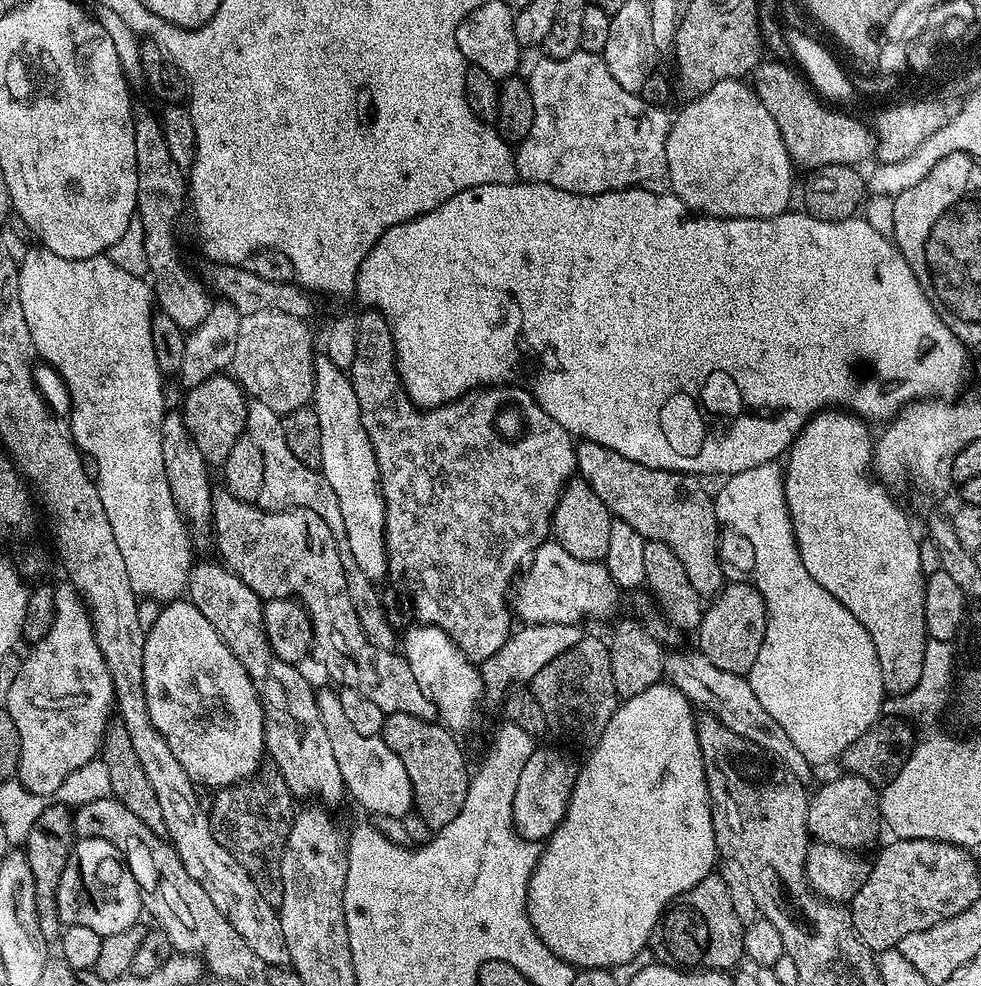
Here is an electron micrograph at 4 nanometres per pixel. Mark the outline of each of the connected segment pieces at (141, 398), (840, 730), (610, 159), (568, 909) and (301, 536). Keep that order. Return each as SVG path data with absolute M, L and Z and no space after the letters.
M35 246L25 254L24 260L19 261L18 286L20 287L20 301L22 314L26 314L26 322L30 330L32 346L37 357L40 356L64 379L68 387L68 396L72 399L72 420L70 431L72 441L85 457L92 457L98 462L98 476L95 480L98 498L102 498L102 506L106 510L106 518L110 518L110 526L114 530L114 542L118 542L118 551L122 554L122 562L126 562L126 574L130 578L130 586L138 598L171 602L185 595L188 587L188 574L194 563L192 557L192 540L188 537L189 525L184 516L176 508L174 498L171 497L170 486L164 476L162 460L162 422L166 411L164 405L165 377L158 370L158 358L154 358L154 338L152 337L152 314L154 311L154 297L151 283L143 276L128 274L126 270L116 266L107 254L94 258L71 260L58 258L50 249Z
M779 463L754 466L727 477L714 492L716 515L724 528L738 530L754 546L754 577L752 582L763 596L767 608L766 635L747 679L766 712L785 730L794 746L814 766L839 759L880 719L886 699L878 652L869 632L842 602L818 584L806 572L792 529L786 506L784 470Z
M581 50L570 54L570 58L543 59L526 76L534 98L534 126L530 126L530 134L526 134L514 152L517 177L524 182L549 184L583 196L620 192L623 188L667 193L670 188L666 158L669 113L658 106L650 106L650 102L637 93L622 90L614 74L610 74L603 55Z
M659 682L643 690L640 694L625 699L617 707L616 712L606 722L606 730L602 730L592 752L585 764L579 765L574 790L570 794L570 802L566 806L564 821L552 831L543 845L540 861L536 863L534 874L528 887L528 917L542 942L558 958L562 958L577 969L606 968L613 970L620 964L630 962L643 948L649 947L650 939L654 936L669 904L681 896L686 890L698 886L702 878L713 875L718 857L716 835L712 825L712 799L708 797L708 783L704 773L702 750L698 746L696 733L697 713L692 713L694 704L681 694L673 684Z
M220 490L212 497L211 531L216 531L216 546L220 550L219 559L227 567L258 594L261 600L274 598L295 598L304 605L312 623L312 650L324 672L340 688L358 690L358 694L366 694L370 702L378 705L378 710L385 714L414 714L414 718L436 720L438 713L436 704L422 690L418 678L414 678L414 670L408 661L396 650L378 650L370 638L366 638L366 630L362 630L362 622L358 622L358 614L354 610L354 602L350 598L348 579L344 573L344 556L336 549L338 538L330 534L330 526L314 510L309 508L285 508L269 510L260 507L259 503L234 498L227 490Z

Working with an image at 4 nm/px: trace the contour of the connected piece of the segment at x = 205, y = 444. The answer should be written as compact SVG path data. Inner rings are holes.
M219 374L206 378L201 385L186 392L182 413L186 429L209 466L222 466L234 450L234 442L245 435L248 413L246 393L231 375Z

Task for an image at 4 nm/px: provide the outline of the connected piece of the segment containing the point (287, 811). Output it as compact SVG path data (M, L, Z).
M268 762L256 769L256 773L238 784L219 789L210 800L210 819L214 838L250 874L258 886L258 894L266 902L279 906L282 902L282 854L292 829L294 797L275 764Z

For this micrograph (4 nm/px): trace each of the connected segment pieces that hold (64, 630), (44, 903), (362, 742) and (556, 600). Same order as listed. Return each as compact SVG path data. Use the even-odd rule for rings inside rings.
M64 582L56 588L54 596L56 613L54 626L50 634L42 638L31 649L32 653L20 664L20 669L12 676L8 684L6 707L14 726L18 726L18 738L22 738L22 750L16 776L29 794L38 794L45 798L55 797L58 786L86 762L97 759L104 746L104 733L108 731L110 717L114 712L116 691L112 685L112 675L98 648L96 635L92 629L92 617L87 604L80 599L80 593L71 583Z
M55 802L49 803L43 810L42 814L38 814L38 818L34 822L34 826L30 826L30 834L28 839L22 845L22 851L30 862L30 874L34 874L34 894L36 895L36 905L38 906L38 924L42 926L42 934L50 942L59 941L62 925L60 923L60 915L58 914L58 882L62 882L62 870L66 870L66 862L72 853L72 845L74 843L74 816L65 805Z
M335 687L320 688L316 693L318 714L322 714L322 726L330 738L330 747L338 761L338 770L342 770L344 787L349 797L353 796L362 807L376 816L404 816L413 811L412 786L402 758L386 746L383 738L358 734L354 726L346 719L342 710L339 691Z
M552 538L532 553L527 568L510 600L515 615L519 619L521 616L524 624L580 624L587 616L600 620L615 610L622 595L604 562L574 558Z

